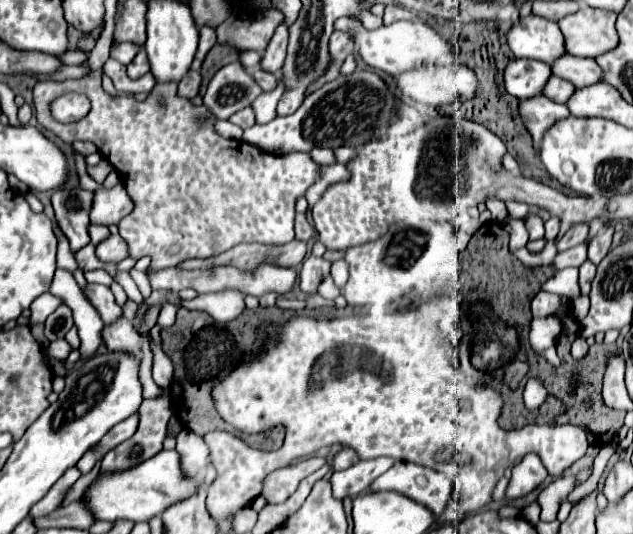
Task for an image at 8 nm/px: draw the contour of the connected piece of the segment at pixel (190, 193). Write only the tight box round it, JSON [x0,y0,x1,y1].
[34,75,322,271]

